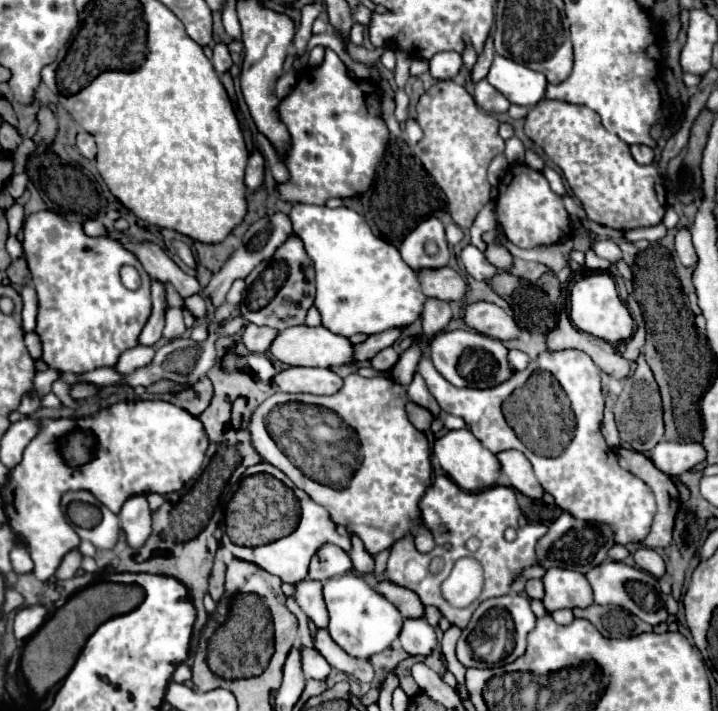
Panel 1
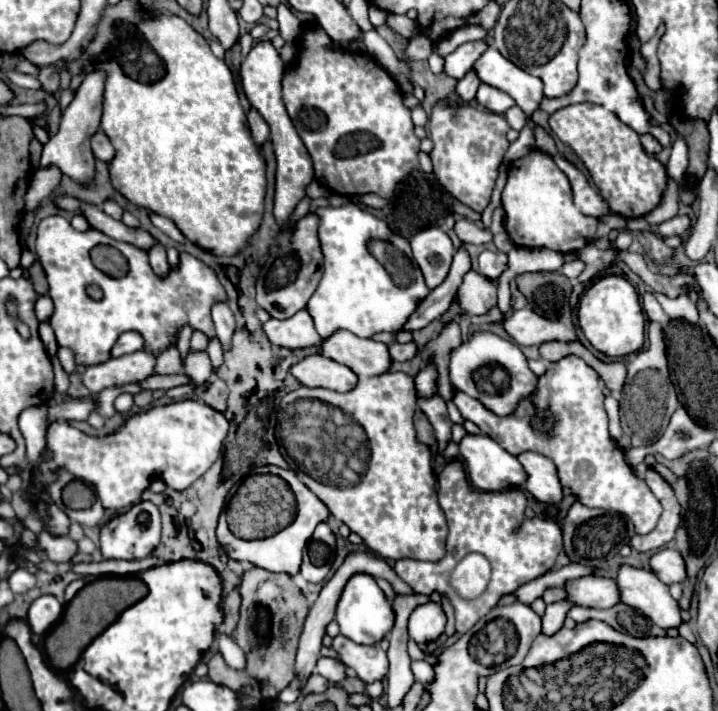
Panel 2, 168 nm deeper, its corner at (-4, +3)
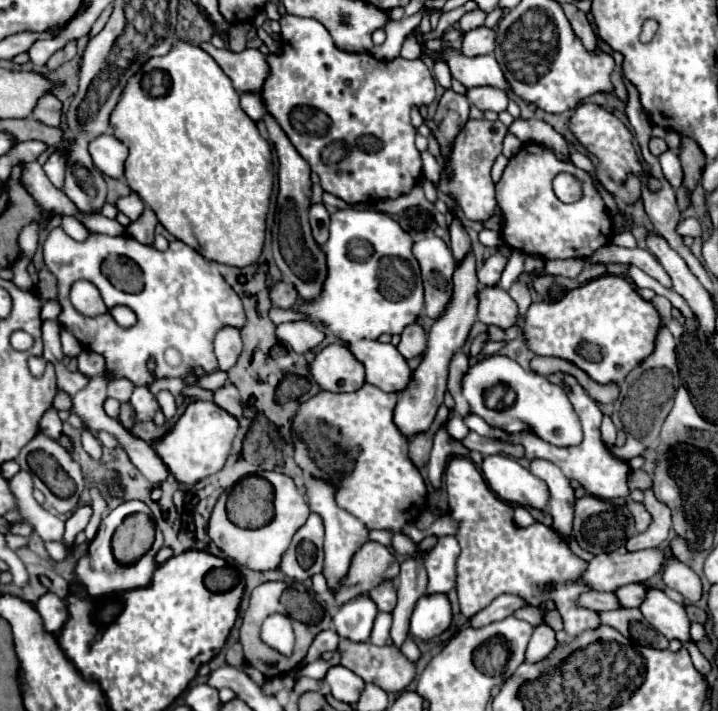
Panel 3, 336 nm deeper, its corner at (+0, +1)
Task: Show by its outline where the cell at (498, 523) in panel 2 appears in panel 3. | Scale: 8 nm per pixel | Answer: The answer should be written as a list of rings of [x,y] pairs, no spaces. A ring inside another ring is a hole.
[[[450,458],[444,472],[444,484],[448,492],[448,514],[458,524],[454,534],[460,544],[456,560],[456,592],[460,610],[466,618],[472,618],[496,596],[508,592],[522,596],[532,606],[540,606],[544,600],[554,600],[570,638],[600,626],[596,612],[576,606],[576,598],[588,590],[580,580],[586,562],[570,552],[568,544],[554,528],[540,522],[526,528],[518,526],[514,522],[514,506],[488,490],[480,470],[470,458]],[[548,582],[554,582],[554,588],[546,590],[544,586]]]

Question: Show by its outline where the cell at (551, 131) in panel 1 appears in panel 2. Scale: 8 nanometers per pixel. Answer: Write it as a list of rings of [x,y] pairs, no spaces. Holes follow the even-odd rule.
[[[572,104],[560,108],[550,118],[552,132],[566,142],[588,168],[600,194],[610,202],[610,208],[624,216],[644,216],[658,206],[666,190],[666,168],[656,158],[648,156],[640,144],[640,136],[626,126],[614,112],[598,104]]]

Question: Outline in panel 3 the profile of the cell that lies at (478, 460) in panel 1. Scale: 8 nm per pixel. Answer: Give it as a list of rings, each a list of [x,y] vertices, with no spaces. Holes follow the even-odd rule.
[[[506,454],[486,456],[480,464],[488,488],[504,502],[544,510],[548,488],[522,462]]]

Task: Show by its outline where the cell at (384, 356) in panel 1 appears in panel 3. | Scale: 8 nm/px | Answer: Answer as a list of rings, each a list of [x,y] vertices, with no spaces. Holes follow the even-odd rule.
[[[418,324],[406,326],[404,332],[402,332],[402,340],[400,340],[400,344],[396,348],[408,360],[414,358],[414,356],[420,356],[424,352],[424,348],[426,348],[426,334],[424,334],[424,330]]]

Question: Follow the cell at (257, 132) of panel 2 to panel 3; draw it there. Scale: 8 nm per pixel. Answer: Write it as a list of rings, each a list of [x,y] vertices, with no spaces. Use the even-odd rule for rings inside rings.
[[[240,94],[240,104],[242,104],[242,110],[254,120],[254,122],[260,122],[262,116],[264,116],[264,102],[258,94]]]

